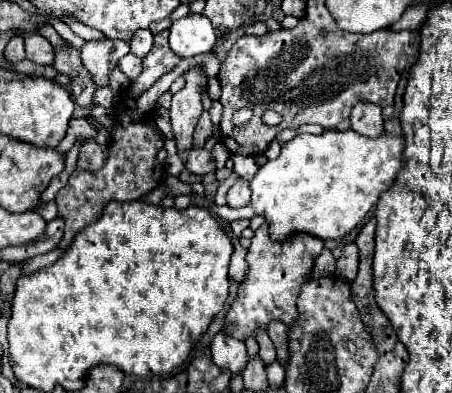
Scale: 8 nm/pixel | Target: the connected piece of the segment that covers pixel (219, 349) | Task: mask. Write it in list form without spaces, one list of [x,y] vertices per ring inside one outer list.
[[[218,333],[210,345],[212,361],[220,369],[228,369],[232,375],[242,375],[248,355],[246,355],[246,345],[234,337],[226,337],[224,333]]]

